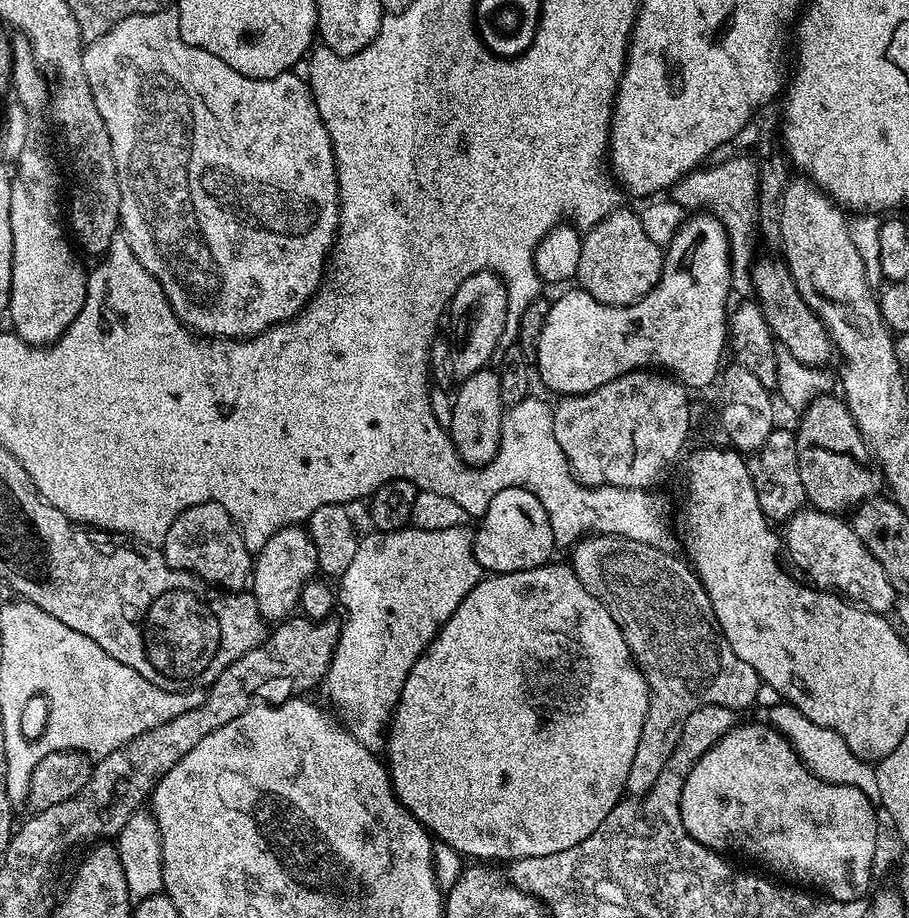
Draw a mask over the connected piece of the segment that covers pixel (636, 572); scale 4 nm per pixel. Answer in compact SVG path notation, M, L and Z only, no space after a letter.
M585 536L571 552L572 571L610 610L626 638L633 661L644 673L648 684L648 713L642 726L642 734L648 739L643 741L642 748L645 753L652 752L648 756L649 772L644 773L644 756L637 754L634 762L630 762L630 774L626 778L627 795L639 798L648 793L654 782L658 782L661 763L674 754L682 726L694 710L707 704L721 704L733 710L753 707L762 681L750 662L742 662L742 658L730 650L730 642L726 642L700 577L685 561L684 565L682 561L667 556L669 553L665 549L652 548L649 544L621 536Z

